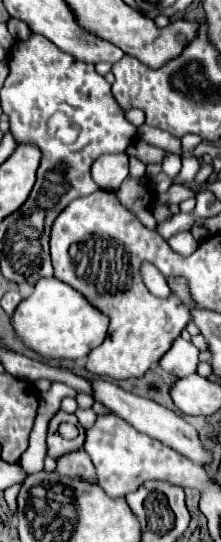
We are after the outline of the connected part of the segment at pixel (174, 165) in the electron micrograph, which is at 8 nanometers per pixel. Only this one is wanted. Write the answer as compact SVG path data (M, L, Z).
M167 154L165 160L163 160L163 172L169 178L175 178L179 170L181 170L181 158L177 154Z

